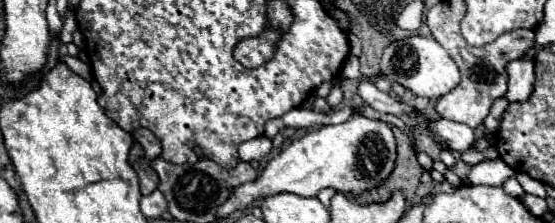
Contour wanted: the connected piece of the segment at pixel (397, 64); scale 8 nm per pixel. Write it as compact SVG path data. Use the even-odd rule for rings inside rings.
M409 36L387 46L381 58L381 72L423 98L439 98L459 84L459 70L449 52L435 38L423 36Z

